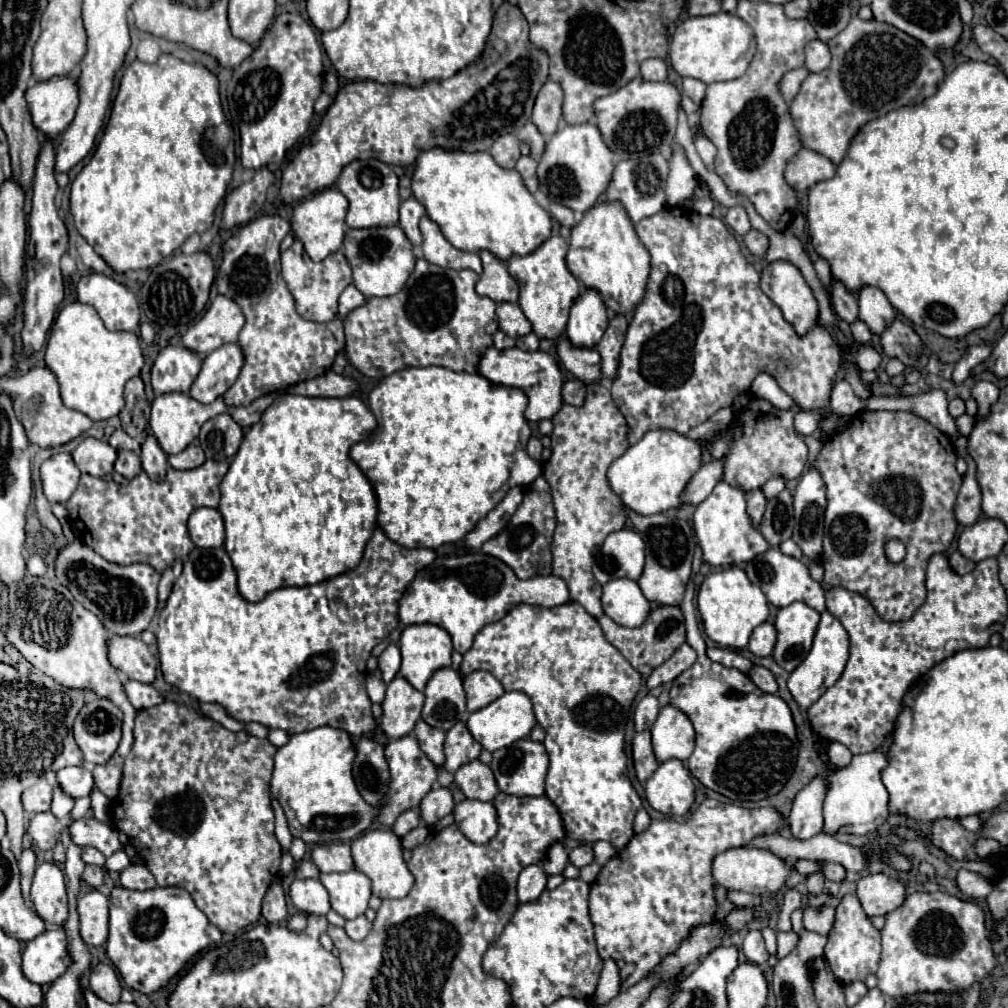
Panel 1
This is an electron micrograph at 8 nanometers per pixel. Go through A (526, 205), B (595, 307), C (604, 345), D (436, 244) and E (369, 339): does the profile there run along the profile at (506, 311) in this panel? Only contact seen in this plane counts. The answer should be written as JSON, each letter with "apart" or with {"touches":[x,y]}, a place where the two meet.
{"A":"apart","B":"apart","C":"apart","D":"apart","E":{"touches":[497,317]}}

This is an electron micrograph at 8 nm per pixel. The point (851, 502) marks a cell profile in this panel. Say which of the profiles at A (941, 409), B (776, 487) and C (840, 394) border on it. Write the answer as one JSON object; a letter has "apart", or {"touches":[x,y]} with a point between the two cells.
{"A":{"touches":[919,417]},"B":"apart","C":{"touches":[856,413]}}

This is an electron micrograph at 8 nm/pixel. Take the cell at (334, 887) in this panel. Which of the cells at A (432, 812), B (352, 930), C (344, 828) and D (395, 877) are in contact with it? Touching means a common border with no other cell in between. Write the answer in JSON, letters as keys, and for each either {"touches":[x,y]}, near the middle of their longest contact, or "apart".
{"A":"apart","B":{"touches":[354,917]},"C":"apart","D":{"touches":[367,877]}}

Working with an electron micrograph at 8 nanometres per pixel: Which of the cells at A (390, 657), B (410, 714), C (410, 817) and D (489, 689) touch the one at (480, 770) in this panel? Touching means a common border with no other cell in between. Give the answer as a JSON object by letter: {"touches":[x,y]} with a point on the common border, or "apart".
{"A":"apart","B":"apart","C":"apart","D":"apart"}

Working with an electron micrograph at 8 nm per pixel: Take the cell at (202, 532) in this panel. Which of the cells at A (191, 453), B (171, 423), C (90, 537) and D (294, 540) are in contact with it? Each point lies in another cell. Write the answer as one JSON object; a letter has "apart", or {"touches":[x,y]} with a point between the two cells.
{"A":"apart","B":"apart","C":{"touches":[189,518]},"D":{"touches":[223,524]}}

